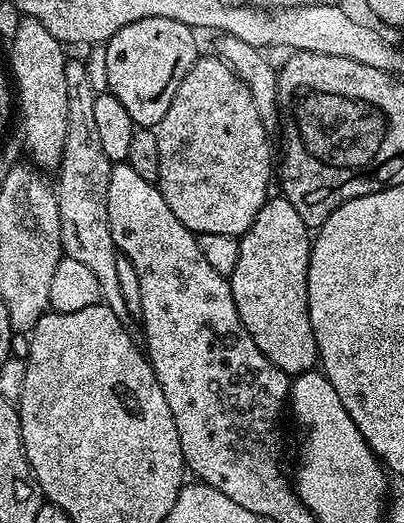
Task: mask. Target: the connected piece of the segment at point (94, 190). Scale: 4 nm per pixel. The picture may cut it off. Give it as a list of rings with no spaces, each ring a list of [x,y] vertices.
[[[69,60],[65,64],[65,88],[69,92],[69,132],[63,149],[63,159],[57,171],[57,193],[59,196],[59,219],[63,253],[90,268],[101,284],[102,305],[116,312],[126,311],[125,299],[121,296],[121,284],[117,284],[117,260],[120,255],[109,228],[107,197],[109,176],[113,163],[97,140],[97,123],[93,116],[93,100],[96,92],[90,86],[86,61]]]

